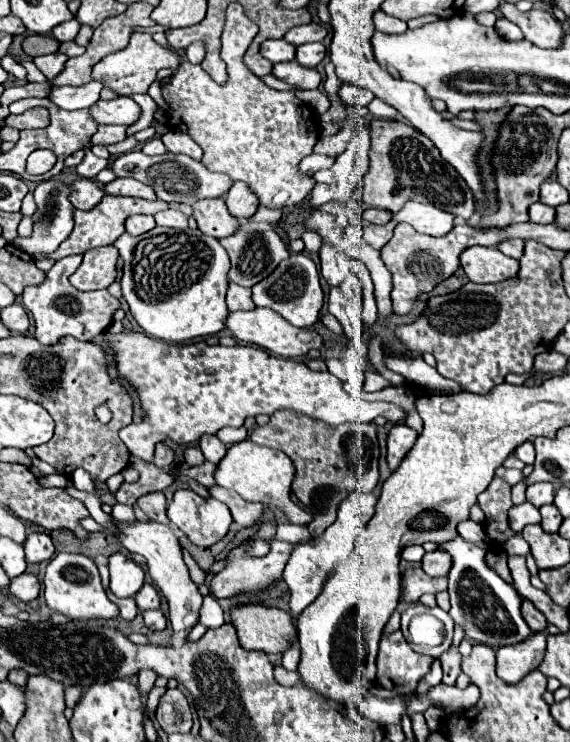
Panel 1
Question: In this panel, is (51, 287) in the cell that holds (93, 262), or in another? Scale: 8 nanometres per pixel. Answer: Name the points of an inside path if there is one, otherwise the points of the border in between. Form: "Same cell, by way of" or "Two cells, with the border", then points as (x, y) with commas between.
Two cells, with the border (84, 253), (83, 262), (74, 274), (70, 276), (70, 282), (81, 291), (108, 289)

